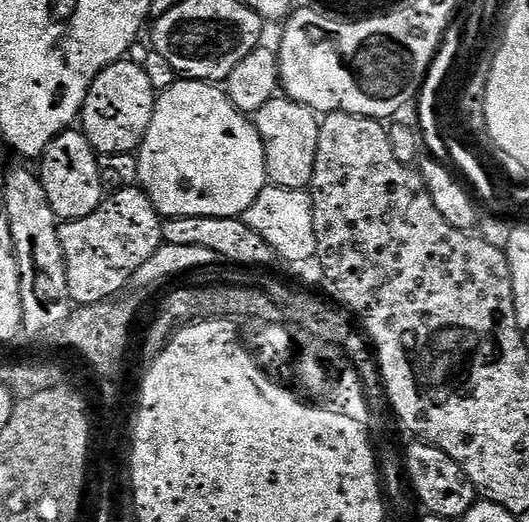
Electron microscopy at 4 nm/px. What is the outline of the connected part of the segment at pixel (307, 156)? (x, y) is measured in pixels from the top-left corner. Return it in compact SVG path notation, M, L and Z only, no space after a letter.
M276 94L272 100L265 102L259 112L254 113L253 123L259 131L259 137L265 150L267 179L276 188L310 189L313 178L313 166L317 162L317 142L319 141L320 117L312 108L306 108L296 100L290 100L285 94Z

